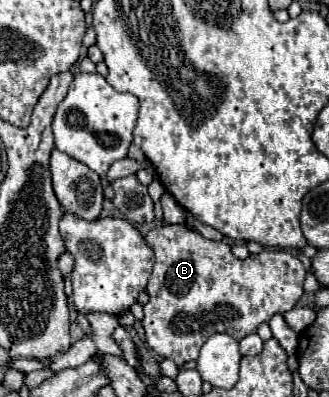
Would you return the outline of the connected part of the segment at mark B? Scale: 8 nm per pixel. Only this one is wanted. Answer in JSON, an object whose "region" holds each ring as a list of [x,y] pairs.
{"region":[[[161,225],[151,229],[145,235],[147,245],[155,251],[155,267],[147,283],[149,301],[143,305],[141,325],[145,329],[147,345],[175,361],[177,367],[183,367],[187,361],[199,357],[201,345],[213,333],[227,333],[235,339],[243,339],[249,333],[257,331],[257,325],[269,321],[275,313],[287,313],[303,295],[305,267],[303,263],[283,249],[265,249],[259,255],[249,255],[247,259],[237,259],[231,253],[231,247],[225,241],[209,241],[197,231],[189,231],[185,225]]]}

